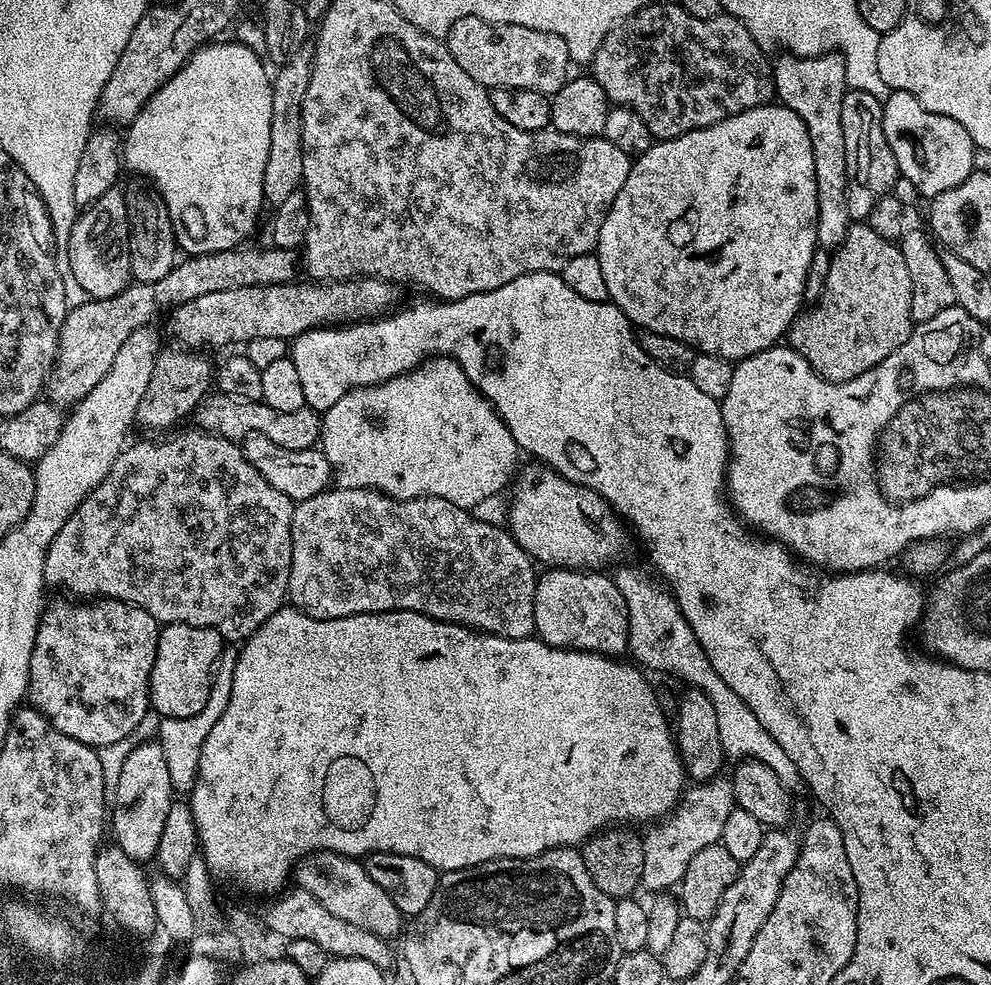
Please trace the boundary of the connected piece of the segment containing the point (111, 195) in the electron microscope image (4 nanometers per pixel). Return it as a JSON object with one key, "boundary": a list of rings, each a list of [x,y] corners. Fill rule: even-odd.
{"boundary":[[[119,187],[111,188],[92,205],[87,213],[88,220],[92,223],[88,228],[88,240],[81,242],[80,252],[78,248],[70,254],[70,270],[74,278],[78,278],[82,290],[86,290],[88,297],[93,300],[117,296],[132,280],[132,267],[128,257],[128,205],[125,193],[120,191]]]}

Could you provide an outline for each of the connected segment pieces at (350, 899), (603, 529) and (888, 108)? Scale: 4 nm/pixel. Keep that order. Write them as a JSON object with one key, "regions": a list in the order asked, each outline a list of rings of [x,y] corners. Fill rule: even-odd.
{"regions":[[[[314,852],[299,861],[294,880],[306,890],[306,894],[322,902],[330,914],[342,918],[342,922],[354,922],[354,926],[362,926],[362,930],[370,930],[385,938],[399,937],[405,927],[405,917],[400,915],[398,906],[394,906],[394,898],[390,898],[374,878],[370,878],[359,859],[337,852]]],[[[543,462],[528,463],[532,464],[526,465],[524,469],[521,467],[515,477],[516,493],[510,496],[506,513],[506,527],[518,542],[518,546],[522,546],[525,554],[532,557],[537,565],[548,568],[604,570],[607,569],[607,564],[615,565],[615,560],[623,554],[624,547],[628,544],[629,529],[625,521],[617,516],[607,500],[603,500],[596,492],[562,478]]],[[[889,91],[884,106],[884,129],[886,142],[894,150],[894,158],[900,167],[900,174],[910,178],[921,197],[931,198],[946,190],[954,190],[974,170],[975,154],[970,134],[942,114],[934,114],[914,98],[914,94]]]]}

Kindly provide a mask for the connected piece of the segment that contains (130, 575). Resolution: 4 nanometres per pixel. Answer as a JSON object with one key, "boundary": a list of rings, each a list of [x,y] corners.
{"boundary":[[[195,430],[184,432],[173,440],[164,440],[161,444],[129,443],[120,457],[114,462],[110,474],[102,478],[102,482],[80,503],[78,510],[58,530],[54,542],[50,542],[50,550],[46,554],[44,567],[45,585],[65,588],[76,598],[111,598],[123,600],[133,608],[141,608],[143,612],[159,614],[169,624],[185,624],[195,628],[212,628],[228,642],[243,642],[255,634],[258,626],[270,618],[279,608],[285,607],[288,595],[288,579],[290,578],[290,562],[292,561],[292,510],[294,501],[282,494],[282,490],[274,490],[254,466],[244,456],[244,449],[239,443],[224,439],[219,434]]]}

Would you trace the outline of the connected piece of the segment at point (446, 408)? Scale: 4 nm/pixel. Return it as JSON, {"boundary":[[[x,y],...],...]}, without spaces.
{"boundary":[[[442,355],[433,356],[425,360],[423,364],[419,364],[417,368],[412,368],[409,372],[403,372],[400,376],[390,378],[381,384],[368,384],[365,388],[351,388],[346,394],[342,394],[342,398],[331,401],[327,410],[322,413],[318,444],[330,462],[335,483],[339,487],[374,488],[378,492],[386,493],[387,496],[393,496],[395,500],[413,500],[419,496],[446,498],[446,502],[454,502],[454,506],[469,510],[476,509],[478,502],[483,502],[486,498],[501,495],[507,484],[509,487],[518,466],[518,463],[516,464],[518,449],[504,419],[496,413],[496,408],[491,402],[473,386],[462,366],[452,357]]]}

